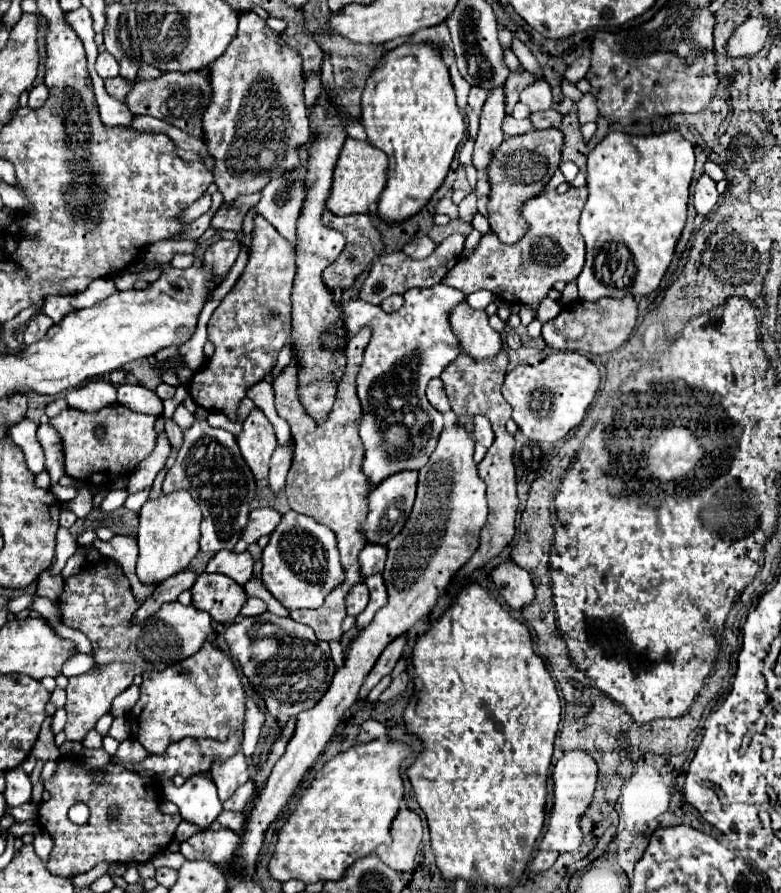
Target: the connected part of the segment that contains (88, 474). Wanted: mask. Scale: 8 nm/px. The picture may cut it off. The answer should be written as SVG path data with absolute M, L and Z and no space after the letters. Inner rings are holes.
M109 405L97 413L85 413L79 409L65 409L57 417L49 419L51 427L57 429L63 457L65 457L65 473L83 483L95 485L111 485L117 475L131 475L133 469L153 451L157 443L155 433L155 415L135 413L123 405ZM103 427L101 439L97 439L95 429Z

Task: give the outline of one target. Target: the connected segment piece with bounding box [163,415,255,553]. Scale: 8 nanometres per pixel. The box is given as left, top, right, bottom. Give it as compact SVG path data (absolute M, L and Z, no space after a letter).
M195 415L193 425L183 431L183 445L177 461L163 481L163 493L179 489L189 491L203 511L201 549L211 553L233 549L247 525L249 503L255 497L255 479L239 453L235 435L225 429L215 429Z

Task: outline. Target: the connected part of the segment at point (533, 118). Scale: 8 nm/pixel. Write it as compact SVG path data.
M547 109L547 111L539 111L529 115L529 121L535 129L547 129L547 127L555 127L561 123L561 115L555 109Z

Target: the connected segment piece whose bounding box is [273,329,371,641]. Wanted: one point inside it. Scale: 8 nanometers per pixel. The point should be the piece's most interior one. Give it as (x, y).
(325, 481)

